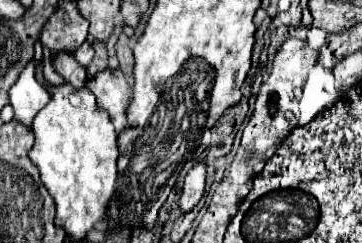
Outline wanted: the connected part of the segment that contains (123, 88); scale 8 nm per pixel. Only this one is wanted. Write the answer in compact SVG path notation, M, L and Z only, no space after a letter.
M119 68L99 70L87 80L87 90L95 94L99 108L105 108L109 114L127 112L131 100L131 86Z

